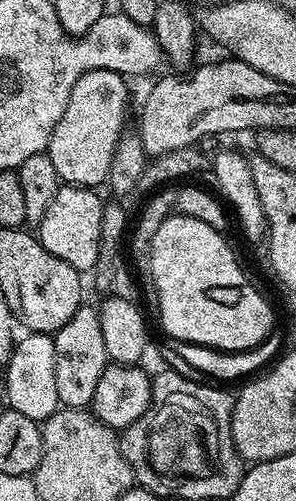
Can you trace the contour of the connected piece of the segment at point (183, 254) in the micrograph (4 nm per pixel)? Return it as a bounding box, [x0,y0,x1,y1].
[150,214,275,352]

